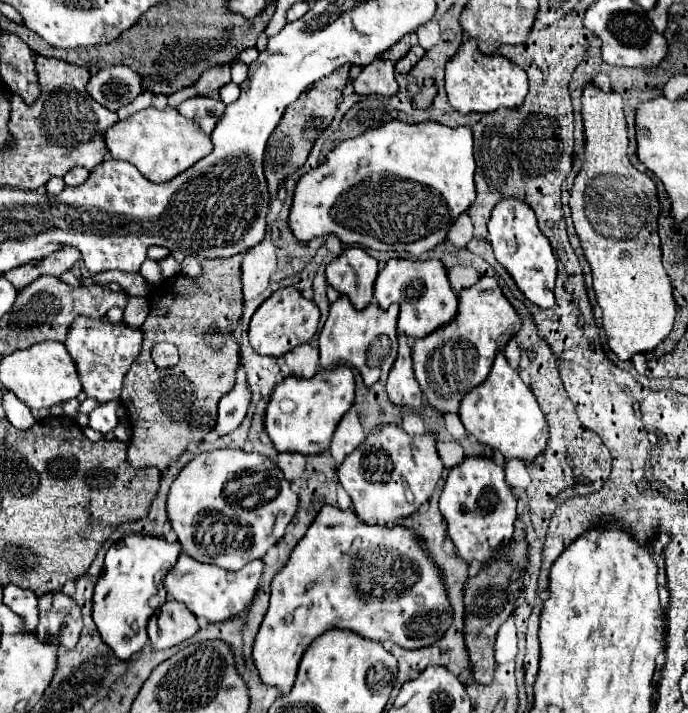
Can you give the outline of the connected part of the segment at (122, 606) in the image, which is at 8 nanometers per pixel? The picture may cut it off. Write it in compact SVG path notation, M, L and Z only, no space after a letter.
M130 534L116 546L110 546L104 570L94 588L94 622L104 644L114 650L116 658L130 660L146 646L146 624L154 614L154 608L148 606L148 600L152 596L158 596L160 604L166 602L166 590L162 586L162 580L176 564L178 554L178 542L170 544L162 538L140 534Z

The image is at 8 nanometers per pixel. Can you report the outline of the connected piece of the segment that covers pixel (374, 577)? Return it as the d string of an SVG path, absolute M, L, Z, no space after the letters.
M322 506L322 510L318 512L316 520L308 528L308 534L304 534L304 538L296 544L296 548L290 554L290 560L286 562L286 566L272 580L272 598L270 598L268 612L266 612L266 616L262 620L262 626L258 630L258 634L256 634L256 640L254 640L252 660L254 660L254 666L258 670L258 676L260 676L262 684L274 686L274 688L280 690L280 696L286 696L292 690L292 686L294 686L294 674L298 670L298 662L300 662L304 650L312 644L312 640L316 640L320 634L324 634L328 630L340 628L340 630L356 632L362 638L376 640L376 642L392 640L392 642L396 642L402 648L424 648L424 646L434 644L438 638L442 638L444 630L448 630L450 624L452 624L452 608L450 608L450 602L448 602L448 596L446 596L446 590L444 590L440 572L438 572L436 564L430 560L430 556L426 554L426 550L422 548L420 538L412 530L408 530L404 526L396 526L396 528L370 526L370 524L364 524L362 520L358 520L358 516L352 510L338 510L334 506Z

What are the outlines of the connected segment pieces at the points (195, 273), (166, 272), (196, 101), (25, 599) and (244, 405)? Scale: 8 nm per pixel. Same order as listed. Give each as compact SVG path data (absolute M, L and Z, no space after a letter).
M188 256L181 262L181 273L184 276L192 276L192 278L198 278L202 274L202 266L200 266L200 260L196 256Z
M168 256L168 258L160 260L160 272L164 278L172 278L172 276L180 274L180 264L174 260L174 256Z
M196 96L178 106L180 114L198 122L206 134L210 134L214 130L218 118L224 114L224 108L226 108L226 104L222 100L216 100L210 96Z
M8 584L4 586L4 604L26 622L26 632L34 632L38 626L38 598L32 590Z
M236 382L234 390L224 394L220 400L218 422L216 422L214 432L224 436L224 434L236 430L246 416L250 400L252 400L252 394L248 390L248 382Z

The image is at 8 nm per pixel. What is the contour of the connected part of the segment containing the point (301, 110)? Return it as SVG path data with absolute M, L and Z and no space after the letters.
M348 64L340 66L340 70L334 70L328 78L314 82L308 90L304 90L304 94L296 102L292 102L292 106L288 106L288 110L284 110L284 116L276 126L276 130L272 132L264 154L264 174L268 180L270 196L276 196L278 184L284 182L290 172L298 170L306 162L316 138L322 134L324 128L330 126L338 106L338 98L342 96L342 90L350 80L348 72L350 72Z

